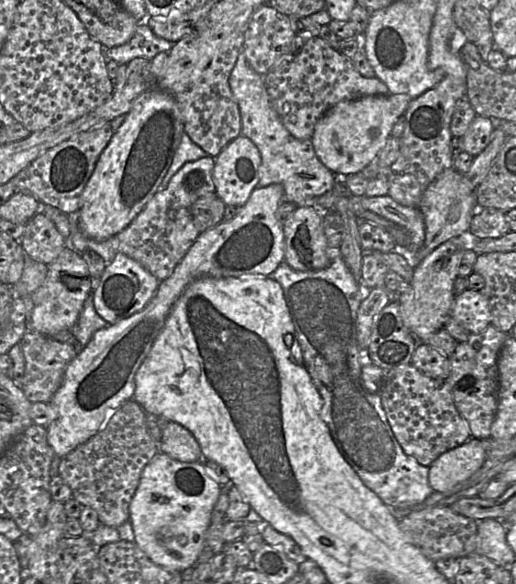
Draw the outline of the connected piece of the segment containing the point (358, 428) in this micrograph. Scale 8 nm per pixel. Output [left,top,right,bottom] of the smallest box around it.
[267,254,434,511]

